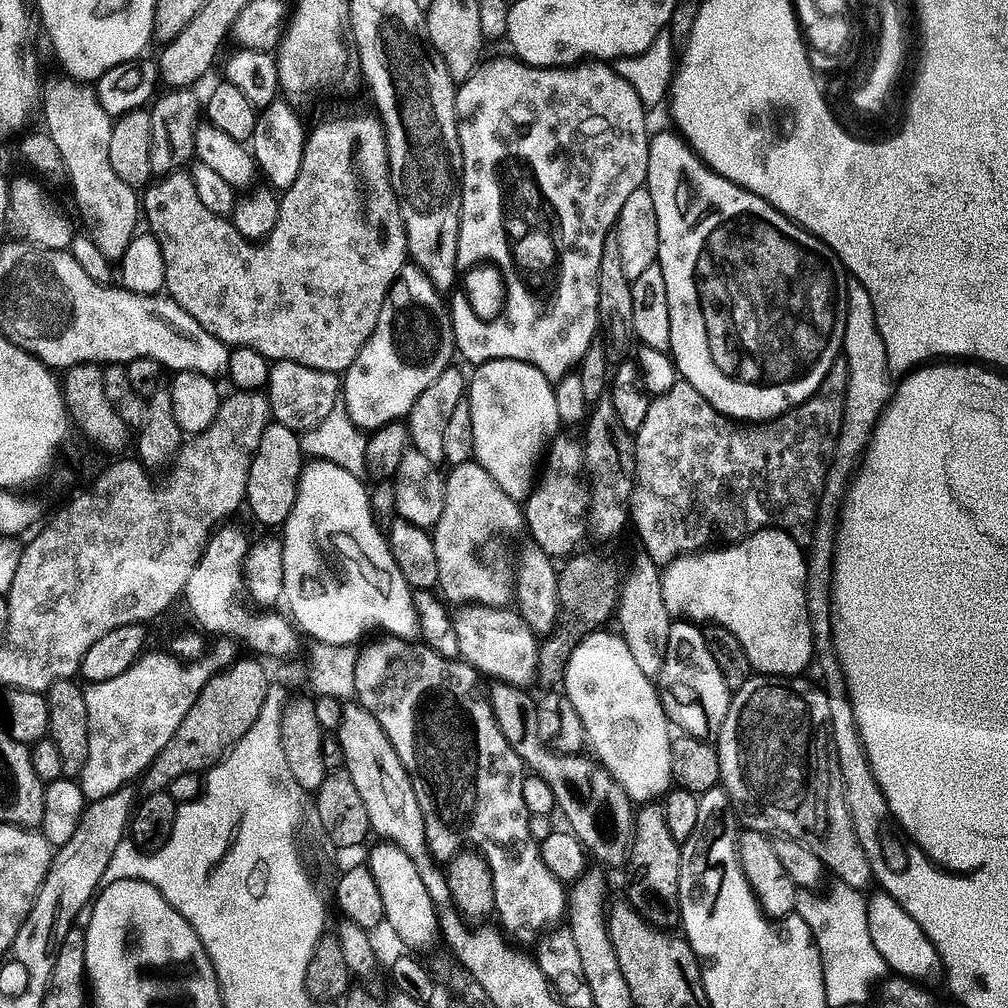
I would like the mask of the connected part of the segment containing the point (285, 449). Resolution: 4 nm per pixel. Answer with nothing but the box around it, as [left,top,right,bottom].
[246,423,306,530]

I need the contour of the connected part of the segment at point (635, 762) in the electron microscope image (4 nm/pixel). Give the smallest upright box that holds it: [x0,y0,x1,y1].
[563,630,674,806]

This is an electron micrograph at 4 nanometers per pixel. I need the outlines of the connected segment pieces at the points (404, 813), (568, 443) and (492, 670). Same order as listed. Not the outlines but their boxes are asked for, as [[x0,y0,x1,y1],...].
[[338,702,429,861],[524,434,592,557],[453,605,540,689]]

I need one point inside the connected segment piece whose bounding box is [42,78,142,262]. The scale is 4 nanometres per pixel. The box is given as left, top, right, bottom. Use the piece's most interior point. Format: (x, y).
(74, 119)

